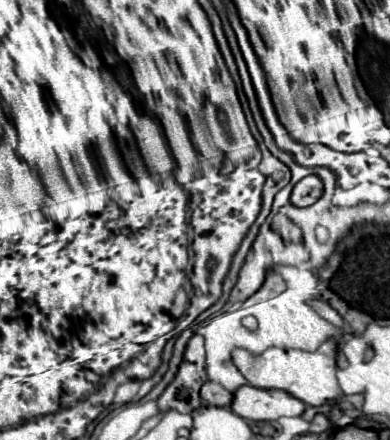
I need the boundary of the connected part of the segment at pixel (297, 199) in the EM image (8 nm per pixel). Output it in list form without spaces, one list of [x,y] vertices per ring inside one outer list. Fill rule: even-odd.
[[[310,174],[310,176],[306,176],[306,178],[302,178],[296,186],[294,186],[294,190],[292,190],[292,204],[294,206],[310,206],[310,204],[314,204],[320,196],[322,196],[322,190],[324,190],[324,184],[322,184],[322,180],[318,178],[318,176],[314,176],[314,174]]]

